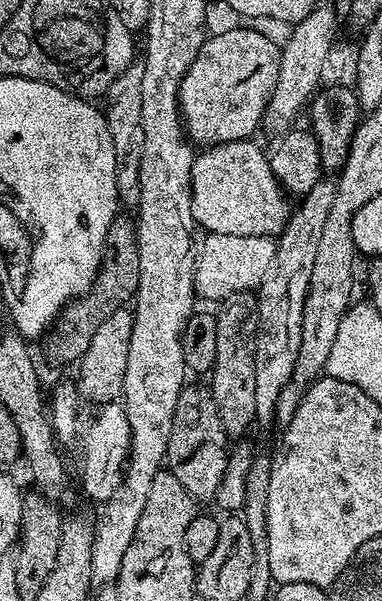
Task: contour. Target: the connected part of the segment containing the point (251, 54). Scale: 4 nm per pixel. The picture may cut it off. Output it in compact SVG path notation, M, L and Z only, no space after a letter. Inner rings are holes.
M228 28L217 36L209 35L205 39L202 50L198 50L198 56L194 58L194 62L190 62L180 83L182 127L193 145L225 144L247 140L253 135L252 131L264 120L264 111L268 109L274 86L278 82L280 50L279 43L275 44L266 33L255 32L252 28Z

